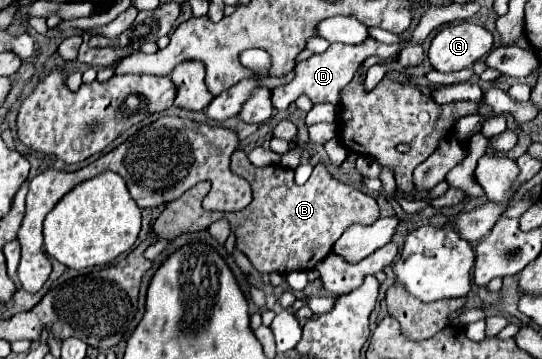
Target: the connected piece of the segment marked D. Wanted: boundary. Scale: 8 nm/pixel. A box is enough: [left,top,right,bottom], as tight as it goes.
[273,38,399,110]

